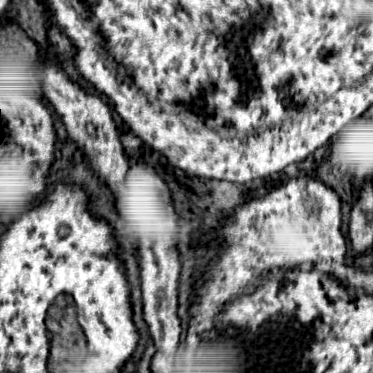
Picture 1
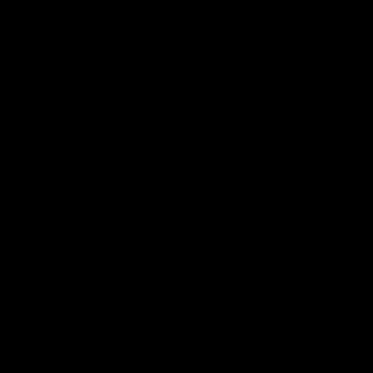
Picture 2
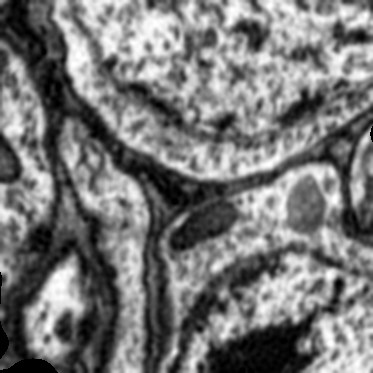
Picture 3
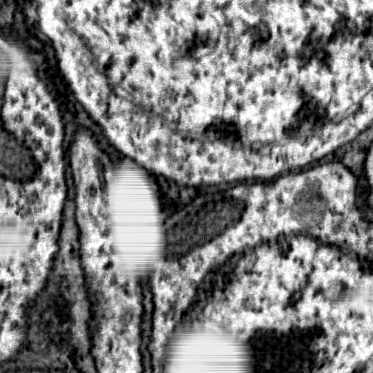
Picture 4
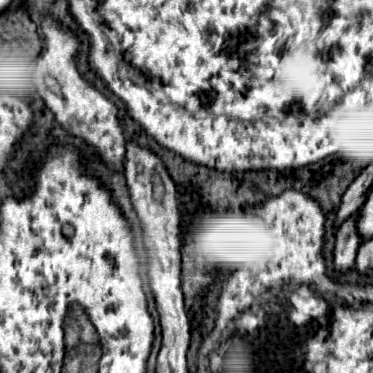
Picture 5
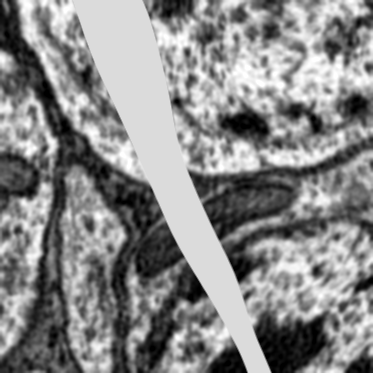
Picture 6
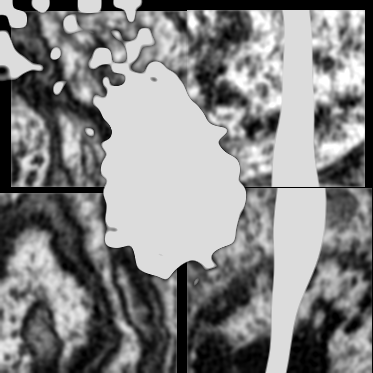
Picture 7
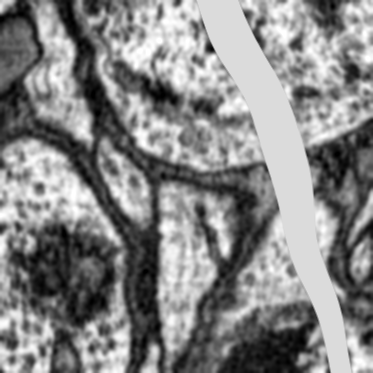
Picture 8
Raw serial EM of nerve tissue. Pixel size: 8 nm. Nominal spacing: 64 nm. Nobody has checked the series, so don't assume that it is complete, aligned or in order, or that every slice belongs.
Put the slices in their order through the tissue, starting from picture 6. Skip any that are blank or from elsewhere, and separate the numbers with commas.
6, 4, 3, 7, 1, 5, 8

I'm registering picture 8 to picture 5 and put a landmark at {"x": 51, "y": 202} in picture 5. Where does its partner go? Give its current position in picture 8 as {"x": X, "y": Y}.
{"x": 27, "y": 202}

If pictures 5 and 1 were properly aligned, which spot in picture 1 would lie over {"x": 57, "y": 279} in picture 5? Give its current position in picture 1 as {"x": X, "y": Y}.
{"x": 46, "y": 275}

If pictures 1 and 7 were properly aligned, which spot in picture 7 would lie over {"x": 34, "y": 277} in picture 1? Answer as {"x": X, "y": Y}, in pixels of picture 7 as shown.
{"x": 7, "y": 284}

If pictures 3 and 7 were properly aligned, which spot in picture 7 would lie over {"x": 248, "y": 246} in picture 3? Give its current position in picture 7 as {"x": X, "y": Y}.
{"x": 233, "y": 251}

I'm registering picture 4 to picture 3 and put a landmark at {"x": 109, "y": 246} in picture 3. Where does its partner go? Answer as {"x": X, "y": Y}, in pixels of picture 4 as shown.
{"x": 108, "y": 252}

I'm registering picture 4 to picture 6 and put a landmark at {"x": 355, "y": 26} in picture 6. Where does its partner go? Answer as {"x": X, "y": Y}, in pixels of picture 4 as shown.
{"x": 329, "y": 33}

